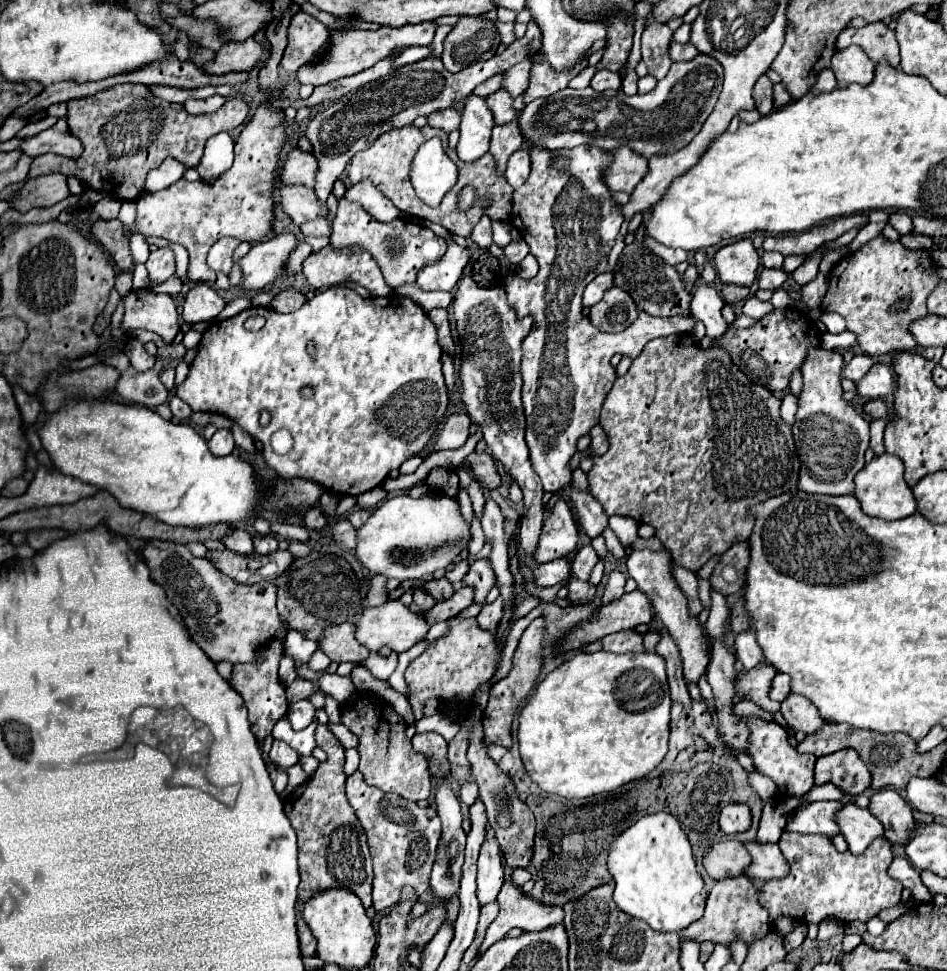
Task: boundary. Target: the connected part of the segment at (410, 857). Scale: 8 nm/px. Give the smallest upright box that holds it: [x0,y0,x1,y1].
[347,772,441,912]

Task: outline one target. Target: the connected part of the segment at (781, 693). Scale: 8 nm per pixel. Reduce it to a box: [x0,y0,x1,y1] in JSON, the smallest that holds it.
[771,672,791,702]

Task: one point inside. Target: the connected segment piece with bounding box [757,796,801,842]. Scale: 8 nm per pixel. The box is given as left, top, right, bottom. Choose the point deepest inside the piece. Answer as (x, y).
(775, 814)

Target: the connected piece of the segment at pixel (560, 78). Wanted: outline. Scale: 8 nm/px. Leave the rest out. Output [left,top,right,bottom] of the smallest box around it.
[523,58,587,106]

